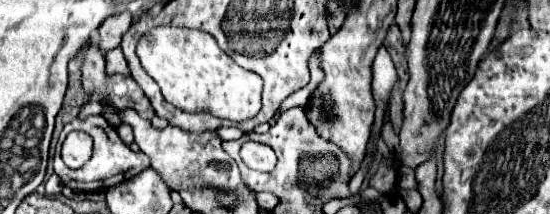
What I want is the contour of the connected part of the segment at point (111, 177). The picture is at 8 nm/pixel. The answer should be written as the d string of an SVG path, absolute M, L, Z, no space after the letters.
M87 117L85 121L71 121L71 123L67 123L65 127L63 127L63 135L67 135L69 131L83 131L83 129L89 129L89 131L85 131L85 133L89 133L91 135L91 139L93 139L93 157L91 157L91 169L77 169L77 171L73 171L73 169L69 169L69 167L65 167L63 165L63 161L61 161L61 157L59 155L55 155L55 161L53 161L53 169L55 169L55 173L61 177L61 181L63 181L63 185L65 187L69 187L69 189L73 189L73 191L77 191L77 193L87 193L89 191L89 183L91 183L91 191L101 191L101 189L109 189L109 187L113 187L113 185L119 185L119 183L123 183L123 181L127 181L127 179L133 179L135 175L139 175L141 171L145 171L147 167L151 167L151 159L147 157L147 155L143 155L141 151L139 153L135 153L135 151L131 151L121 139L119 139L119 135L117 135L117 131L115 131L115 127L113 125L109 125L103 117Z

